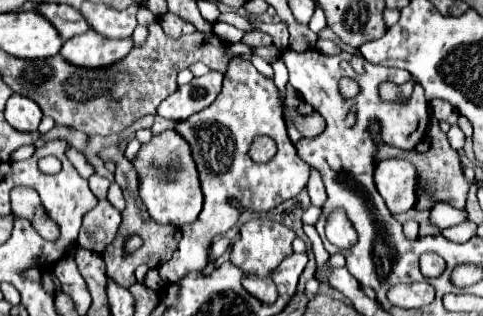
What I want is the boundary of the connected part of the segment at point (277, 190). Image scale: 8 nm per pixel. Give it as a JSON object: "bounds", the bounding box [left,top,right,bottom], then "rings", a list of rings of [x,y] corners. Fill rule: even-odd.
{"bounds":[159,57,311,283],"rings":[[[233,57],[229,61],[227,71],[225,71],[225,79],[223,79],[223,89],[217,95],[217,99],[209,107],[205,107],[203,111],[191,115],[187,121],[179,121],[175,125],[175,131],[179,135],[183,135],[183,139],[191,147],[191,155],[193,155],[193,161],[197,165],[201,189],[203,189],[203,195],[205,195],[205,205],[203,205],[199,219],[181,229],[183,239],[179,241],[179,247],[177,247],[175,255],[171,257],[171,261],[167,261],[159,267],[159,275],[165,283],[177,283],[187,271],[203,270],[203,267],[207,265],[207,248],[213,241],[213,237],[223,235],[229,227],[233,227],[237,223],[239,215],[245,213],[245,211],[265,211],[267,213],[273,207],[277,207],[279,203],[295,197],[307,185],[309,175],[311,175],[311,167],[307,163],[303,163],[303,159],[299,159],[297,149],[287,135],[287,125],[285,125],[285,119],[283,119],[277,85],[273,83],[273,79],[261,75],[251,65],[251,61],[247,61],[243,57]],[[259,135],[267,135],[277,143],[277,153],[267,163],[255,163],[249,157],[251,143]],[[231,201],[237,201],[239,207],[233,207]]]}

